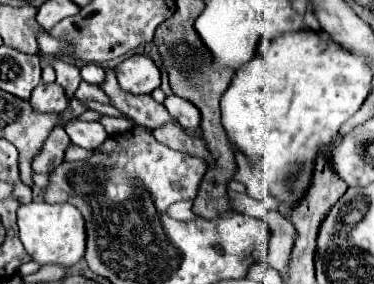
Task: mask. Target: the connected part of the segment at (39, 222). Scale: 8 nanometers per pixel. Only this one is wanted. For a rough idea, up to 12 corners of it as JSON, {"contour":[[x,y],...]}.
{"contour":[[31,202],[19,238],[39,264],[71,268],[85,224],[71,204]]}

